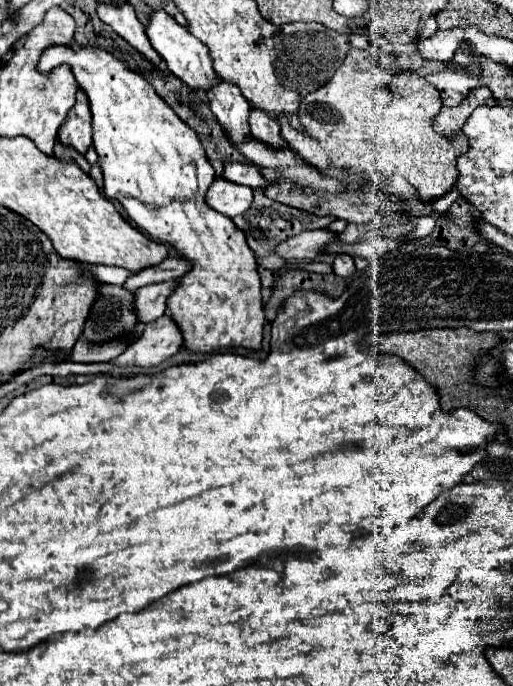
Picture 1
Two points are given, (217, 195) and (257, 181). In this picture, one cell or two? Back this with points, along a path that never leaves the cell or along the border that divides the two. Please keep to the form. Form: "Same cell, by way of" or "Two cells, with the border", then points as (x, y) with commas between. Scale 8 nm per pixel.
Two cells, with the border (220, 175), (221, 178), (227, 179), (229, 182), (239, 183), (240, 185), (251, 187), (254, 190)

